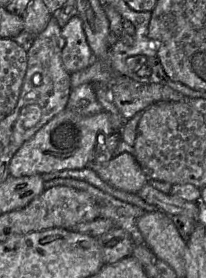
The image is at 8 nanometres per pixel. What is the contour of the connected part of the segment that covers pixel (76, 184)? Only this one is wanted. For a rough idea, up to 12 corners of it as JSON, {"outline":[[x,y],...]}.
{"outline":[[58,178],[44,190],[66,186],[87,192],[99,218],[126,231],[134,245],[146,245],[137,225],[146,212],[85,181]]}

